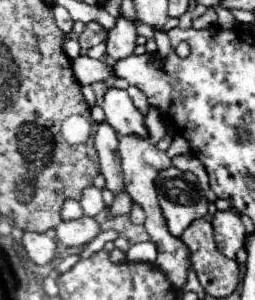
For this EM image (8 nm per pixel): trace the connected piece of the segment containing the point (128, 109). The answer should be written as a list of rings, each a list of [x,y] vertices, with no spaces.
[[[108,88],[104,92],[102,108],[106,112],[106,122],[118,134],[124,134],[124,130],[136,130],[136,134],[144,134],[144,138],[148,136],[148,132],[144,128],[144,116],[136,110],[136,106],[132,104],[126,90]]]

